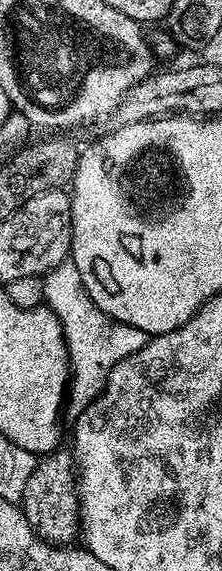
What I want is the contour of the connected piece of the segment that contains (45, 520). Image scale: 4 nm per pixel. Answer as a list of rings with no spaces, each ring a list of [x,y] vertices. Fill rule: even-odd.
[[[58,448],[53,453],[44,455],[34,465],[23,488],[19,505],[27,524],[31,524],[39,537],[54,546],[69,546],[79,538],[81,500],[77,497],[77,475],[72,453],[68,449]]]

